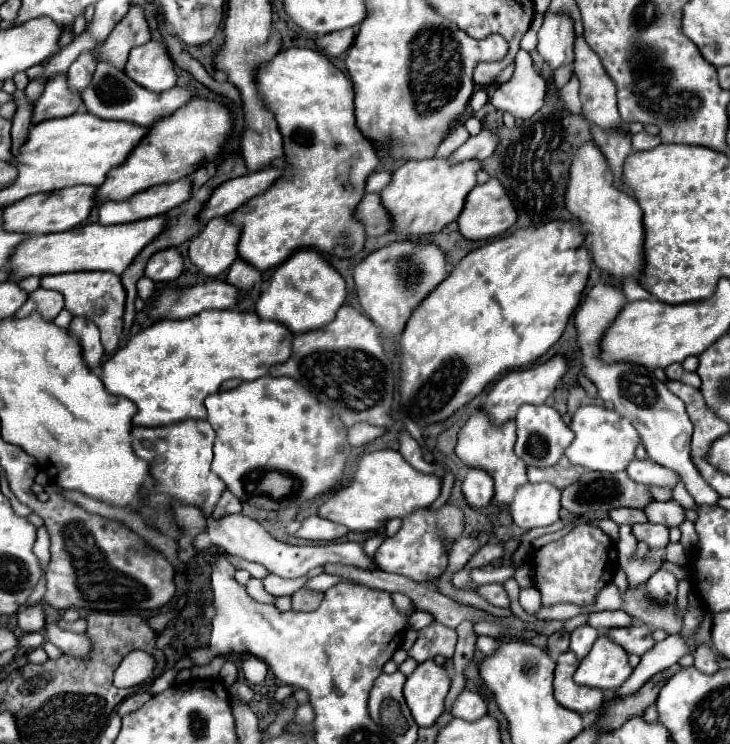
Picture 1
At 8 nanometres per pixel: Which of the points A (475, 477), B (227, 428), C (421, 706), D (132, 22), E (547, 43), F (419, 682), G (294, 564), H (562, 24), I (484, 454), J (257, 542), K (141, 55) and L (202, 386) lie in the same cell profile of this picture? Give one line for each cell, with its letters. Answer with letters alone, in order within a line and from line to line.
A
B
C F
D
E H
G J
I
K
L

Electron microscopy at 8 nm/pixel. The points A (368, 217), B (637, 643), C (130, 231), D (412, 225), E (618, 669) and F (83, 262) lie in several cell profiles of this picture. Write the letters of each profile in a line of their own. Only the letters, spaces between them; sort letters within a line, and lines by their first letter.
A
B
C F
D
E

